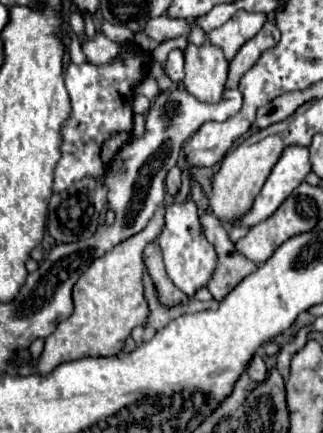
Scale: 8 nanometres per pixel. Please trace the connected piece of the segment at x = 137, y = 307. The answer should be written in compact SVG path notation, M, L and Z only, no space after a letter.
M160 205L150 223L136 235L120 241L114 249L98 257L76 281L72 289L74 311L68 319L60 321L56 331L44 341L44 351L38 359L38 373L48 375L62 361L80 359L84 355L114 357L122 353L124 341L136 325L146 325L148 305L142 287L142 249L154 241L164 227L164 205Z

